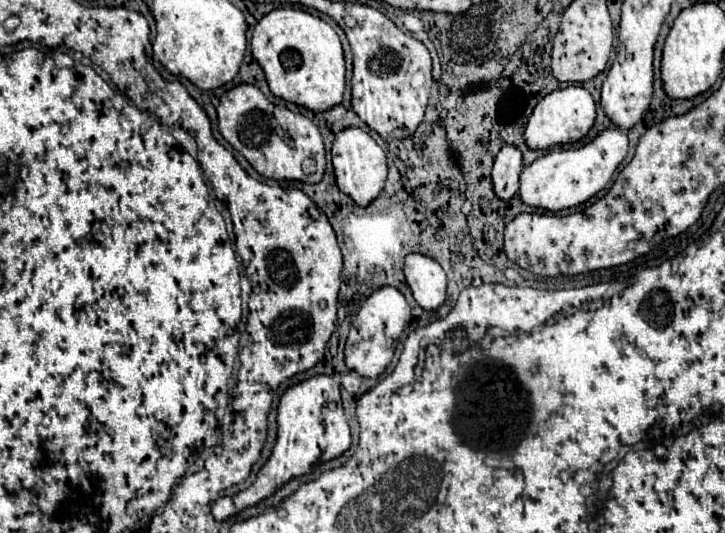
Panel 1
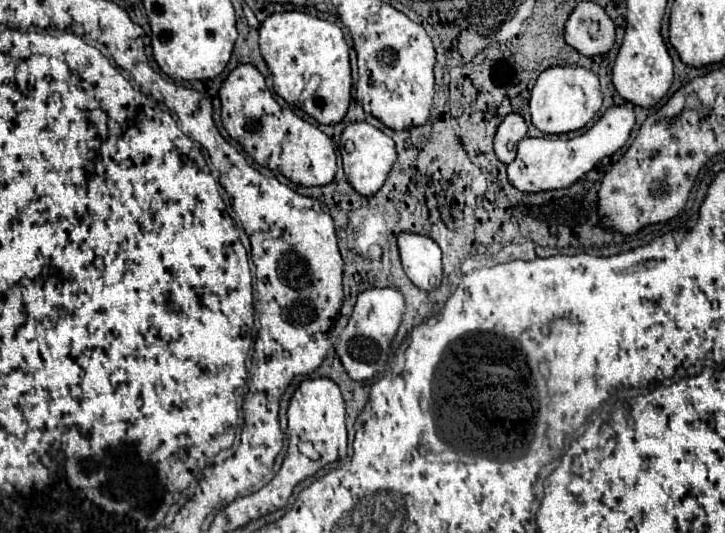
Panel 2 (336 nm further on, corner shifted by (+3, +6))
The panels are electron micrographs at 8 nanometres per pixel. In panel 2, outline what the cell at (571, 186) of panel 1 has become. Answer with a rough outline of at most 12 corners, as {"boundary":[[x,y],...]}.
{"boundary":[[612,105],[584,135],[524,137],[508,165],[524,193],[576,183],[628,141],[636,115]]}

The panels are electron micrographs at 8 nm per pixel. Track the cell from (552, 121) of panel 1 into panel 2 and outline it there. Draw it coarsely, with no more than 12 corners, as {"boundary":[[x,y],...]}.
{"boundary":[[550,67],[530,97],[542,133],[582,129],[602,107],[598,75]]}

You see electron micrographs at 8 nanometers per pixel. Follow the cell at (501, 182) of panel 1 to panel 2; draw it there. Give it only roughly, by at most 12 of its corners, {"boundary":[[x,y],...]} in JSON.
{"boundary":[[510,113],[498,125],[494,151],[502,163],[516,157],[526,135],[520,113]]}

